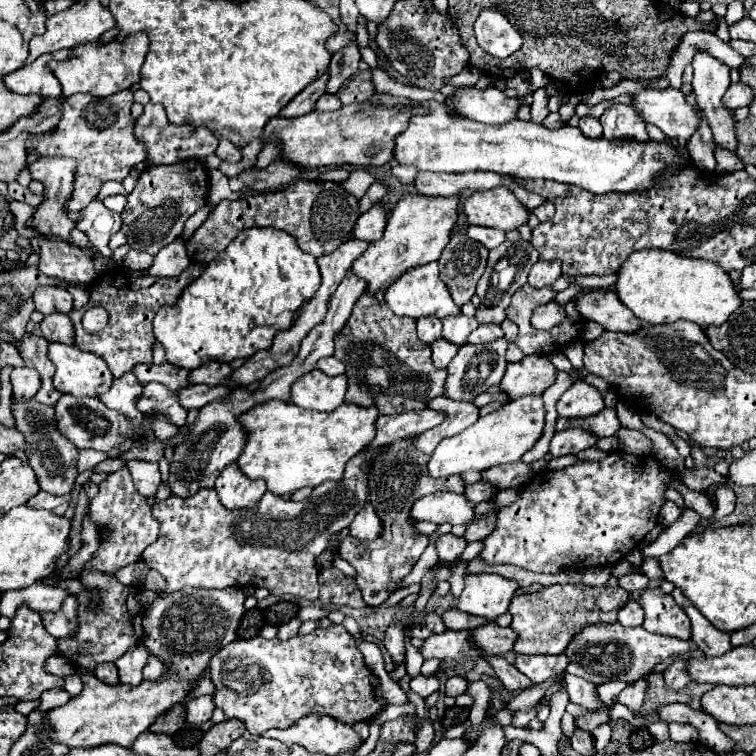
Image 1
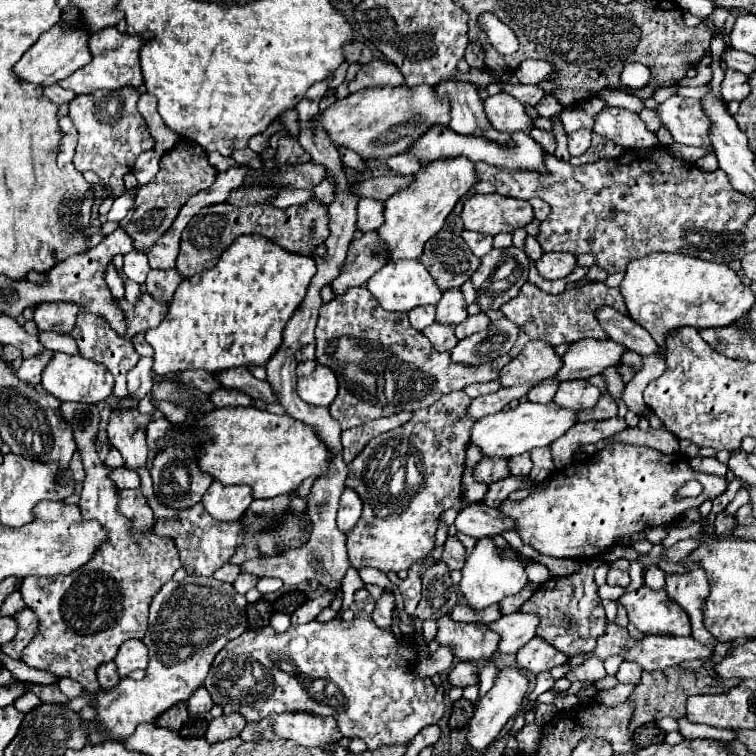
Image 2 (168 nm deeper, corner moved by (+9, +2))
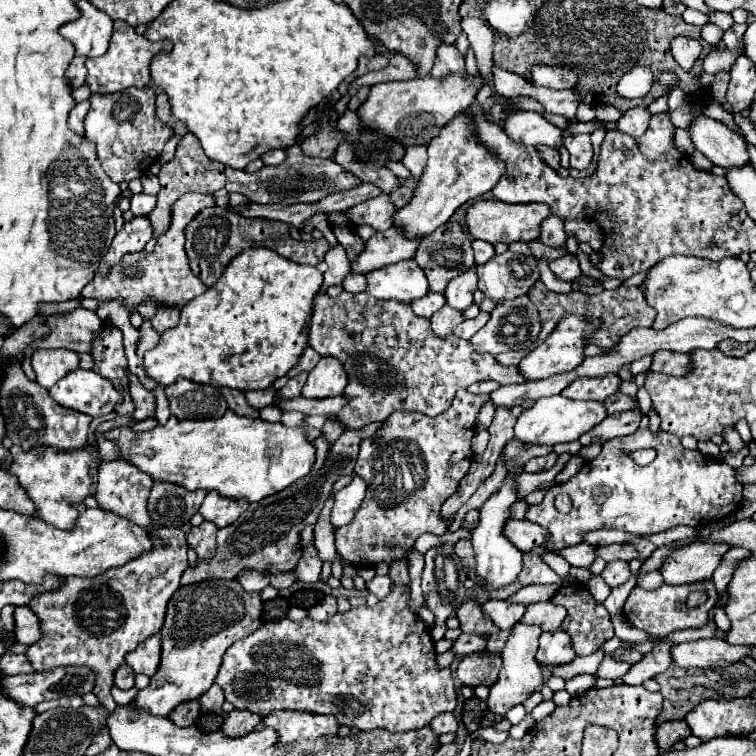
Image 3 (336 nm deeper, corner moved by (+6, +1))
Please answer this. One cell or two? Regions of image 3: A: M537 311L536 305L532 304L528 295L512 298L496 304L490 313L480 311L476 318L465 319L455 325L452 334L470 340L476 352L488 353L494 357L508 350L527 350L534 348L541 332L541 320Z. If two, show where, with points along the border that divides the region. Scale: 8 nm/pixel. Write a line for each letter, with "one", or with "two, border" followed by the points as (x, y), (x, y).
A: two, border (490, 313), (486, 322), (470, 339)

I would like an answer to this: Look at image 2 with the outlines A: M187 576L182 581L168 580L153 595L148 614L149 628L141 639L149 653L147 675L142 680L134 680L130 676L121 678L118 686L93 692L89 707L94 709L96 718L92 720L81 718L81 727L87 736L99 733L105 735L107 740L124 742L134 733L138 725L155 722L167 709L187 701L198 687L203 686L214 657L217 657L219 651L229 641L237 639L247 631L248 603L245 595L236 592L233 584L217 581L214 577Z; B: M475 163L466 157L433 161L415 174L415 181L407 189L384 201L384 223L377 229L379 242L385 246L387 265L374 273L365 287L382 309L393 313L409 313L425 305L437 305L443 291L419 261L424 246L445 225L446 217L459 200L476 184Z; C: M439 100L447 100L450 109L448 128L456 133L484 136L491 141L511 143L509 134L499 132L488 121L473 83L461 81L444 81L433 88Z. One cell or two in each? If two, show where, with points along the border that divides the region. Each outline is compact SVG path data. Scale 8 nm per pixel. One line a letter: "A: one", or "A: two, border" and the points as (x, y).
A: one
B: two, border (418, 260), (399, 258), (387, 262)
C: one

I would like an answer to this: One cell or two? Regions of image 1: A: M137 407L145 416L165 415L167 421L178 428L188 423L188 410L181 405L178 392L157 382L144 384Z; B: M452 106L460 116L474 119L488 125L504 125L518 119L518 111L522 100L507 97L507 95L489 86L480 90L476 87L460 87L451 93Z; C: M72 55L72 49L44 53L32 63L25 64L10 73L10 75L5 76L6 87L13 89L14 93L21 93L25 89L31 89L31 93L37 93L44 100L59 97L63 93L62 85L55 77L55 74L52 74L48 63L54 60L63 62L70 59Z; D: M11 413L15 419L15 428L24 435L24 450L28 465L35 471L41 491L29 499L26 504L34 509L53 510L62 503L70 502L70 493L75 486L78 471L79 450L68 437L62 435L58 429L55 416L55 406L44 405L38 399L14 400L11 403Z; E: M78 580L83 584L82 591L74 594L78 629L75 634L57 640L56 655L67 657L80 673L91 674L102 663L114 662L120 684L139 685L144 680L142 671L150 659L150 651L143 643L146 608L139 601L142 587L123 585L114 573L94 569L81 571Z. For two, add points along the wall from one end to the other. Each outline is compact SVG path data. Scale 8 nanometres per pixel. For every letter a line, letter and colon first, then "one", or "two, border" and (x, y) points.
A: one
B: one
C: one
D: two, border (41, 490), (55, 495), (69, 496)
E: two, border (142, 643), (131, 646), (114, 662)

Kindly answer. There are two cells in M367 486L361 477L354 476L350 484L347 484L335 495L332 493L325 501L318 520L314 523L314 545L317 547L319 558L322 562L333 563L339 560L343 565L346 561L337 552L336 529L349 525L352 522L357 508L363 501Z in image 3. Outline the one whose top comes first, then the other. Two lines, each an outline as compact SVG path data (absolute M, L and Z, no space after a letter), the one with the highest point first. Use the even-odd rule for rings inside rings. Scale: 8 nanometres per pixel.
M354 476L350 484L334 495L334 504L330 515L330 521L334 528L339 529L352 522L353 515L363 501L366 490L367 486L363 478Z
M330 494L325 501L322 512L318 515L318 520L314 523L314 545L317 547L319 558L322 562L326 561L333 563L335 560L339 560L343 565L346 561L337 552L336 547L336 528L333 527L332 521L330 521L330 515L332 514L332 506L334 504L334 494Z

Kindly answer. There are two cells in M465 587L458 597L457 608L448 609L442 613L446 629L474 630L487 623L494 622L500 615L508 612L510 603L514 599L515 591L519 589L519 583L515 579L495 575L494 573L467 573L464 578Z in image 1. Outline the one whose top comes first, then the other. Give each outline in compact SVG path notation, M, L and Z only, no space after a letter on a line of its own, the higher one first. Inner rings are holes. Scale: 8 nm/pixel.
M467 573L465 587L458 597L460 611L473 616L483 616L494 622L508 612L519 583L515 579L494 573Z
M459 608L448 609L445 613L442 613L443 622L445 622L446 629L459 630L474 630L482 627L490 621L483 616L473 616L464 611L460 611Z

